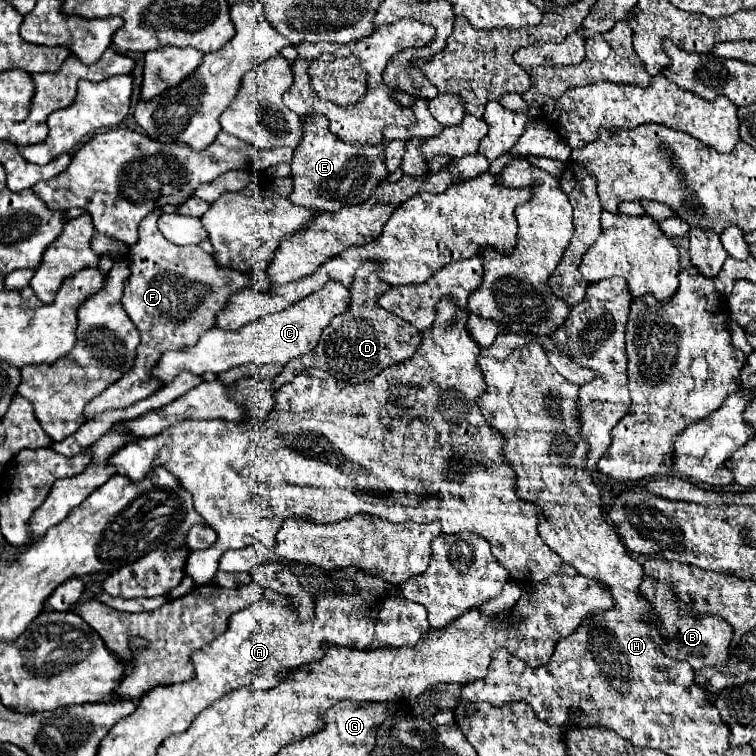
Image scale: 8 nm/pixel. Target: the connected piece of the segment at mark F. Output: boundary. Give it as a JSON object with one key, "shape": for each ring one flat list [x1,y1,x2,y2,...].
{"shape":[[157,208,139,224,139,242,129,248,131,272,123,288,121,304,141,334,135,366,119,382,107,388,101,398,97,396,91,400,87,406,89,420,107,408,127,408,159,390,161,384,153,380,151,372,161,354,197,344,201,332,215,326,215,318,223,308,223,302,227,302,229,296,239,288,253,287,250,277,229,268,219,268,213,256,205,254,201,248,179,248,169,244,169,240,165,240,157,228,161,214,161,208]]}

